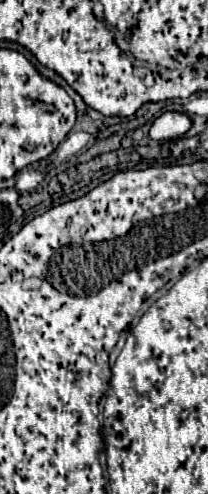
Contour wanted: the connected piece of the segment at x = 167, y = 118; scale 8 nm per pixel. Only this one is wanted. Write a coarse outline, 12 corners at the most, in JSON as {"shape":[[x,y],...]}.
{"shape":[[166,111],[154,119],[150,137],[178,139],[192,127],[188,115]]}

